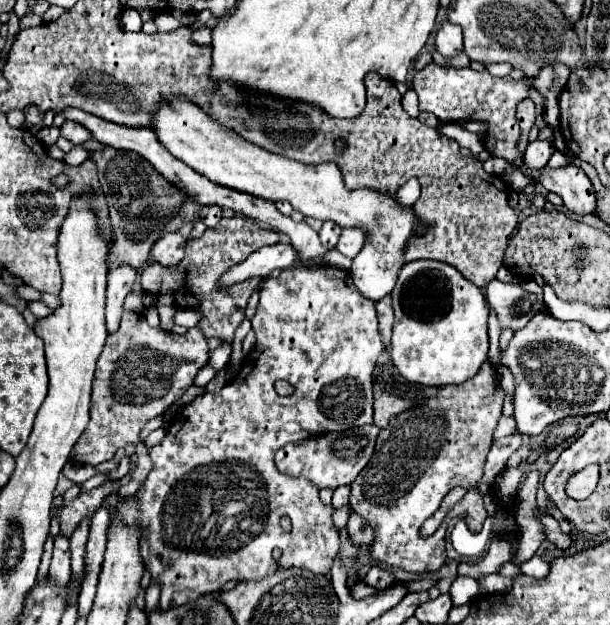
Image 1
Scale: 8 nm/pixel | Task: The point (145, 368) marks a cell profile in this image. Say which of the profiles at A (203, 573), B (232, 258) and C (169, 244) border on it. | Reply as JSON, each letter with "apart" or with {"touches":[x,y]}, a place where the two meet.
{"A":{"touches":[147,475]},"B":{"touches":[202,331]},"C":"apart"}

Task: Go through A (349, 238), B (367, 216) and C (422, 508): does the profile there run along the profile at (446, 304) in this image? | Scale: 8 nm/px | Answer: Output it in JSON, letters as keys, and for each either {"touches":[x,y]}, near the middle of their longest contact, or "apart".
{"A":"apart","B":{"touches":[397,278]},"C":{"touches":[467,379]}}

